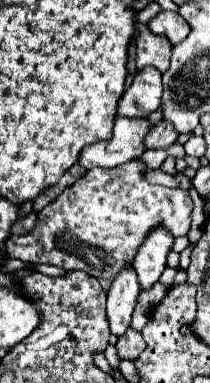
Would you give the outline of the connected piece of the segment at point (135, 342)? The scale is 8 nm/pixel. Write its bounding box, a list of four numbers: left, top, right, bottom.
[116,327,144,361]

